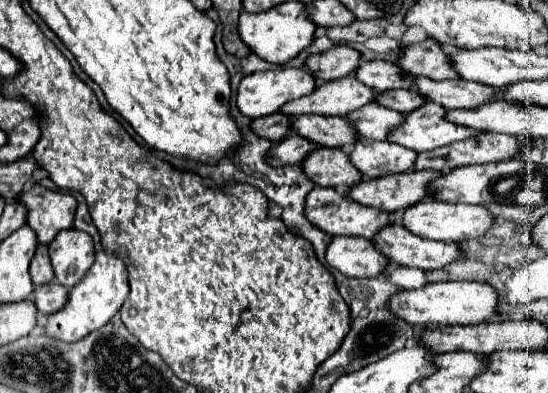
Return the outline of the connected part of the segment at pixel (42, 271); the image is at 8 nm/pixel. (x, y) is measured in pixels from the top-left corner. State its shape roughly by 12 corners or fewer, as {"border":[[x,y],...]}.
{"border":[[38,245],[30,265],[36,287],[54,281],[48,247]]}

